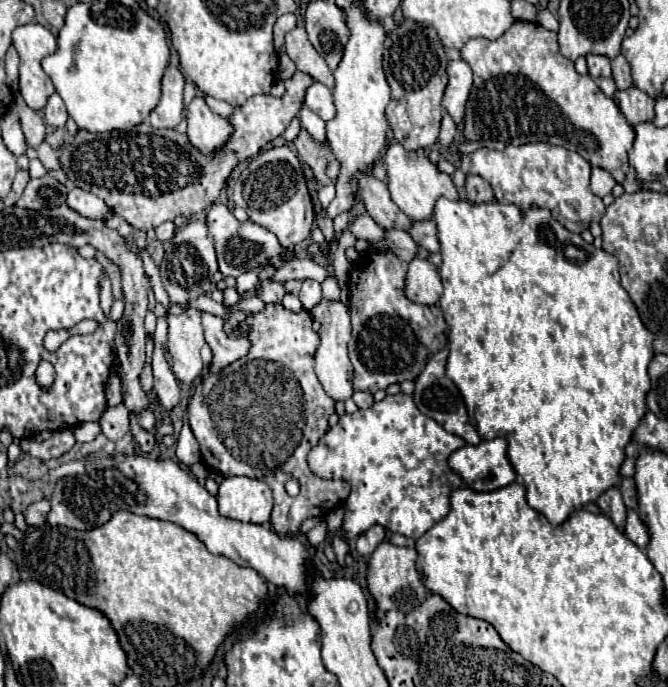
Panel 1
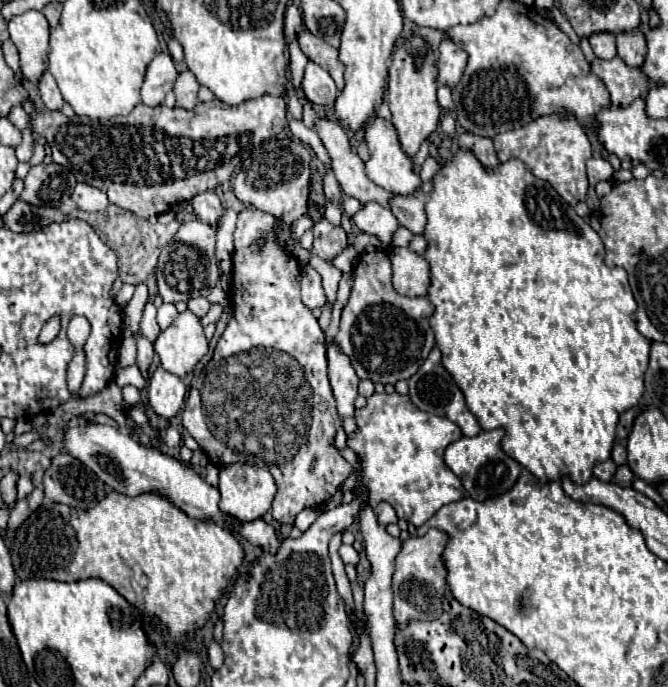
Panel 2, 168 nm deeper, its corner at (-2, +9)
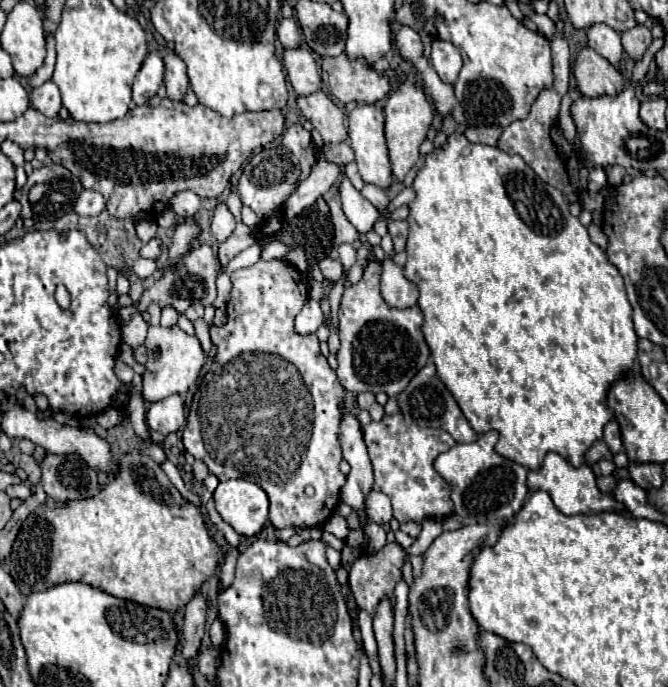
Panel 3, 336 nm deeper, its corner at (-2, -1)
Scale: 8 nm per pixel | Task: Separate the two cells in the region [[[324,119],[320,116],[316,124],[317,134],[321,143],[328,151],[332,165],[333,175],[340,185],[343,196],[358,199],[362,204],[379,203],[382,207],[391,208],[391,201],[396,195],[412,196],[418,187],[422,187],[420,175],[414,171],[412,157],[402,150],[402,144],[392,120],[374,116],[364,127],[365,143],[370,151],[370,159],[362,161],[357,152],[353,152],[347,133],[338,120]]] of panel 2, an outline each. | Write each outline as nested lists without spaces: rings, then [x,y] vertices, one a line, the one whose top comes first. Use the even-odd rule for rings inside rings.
[[[320,116],[316,124],[316,130],[319,138],[321,139],[321,143],[323,143],[326,151],[328,151],[330,161],[332,161],[331,170],[333,171],[333,175],[335,176],[335,179],[337,179],[337,182],[343,191],[343,196],[358,199],[358,201],[361,201],[362,204],[373,202],[379,203],[382,207],[391,208],[391,201],[394,199],[393,193],[375,185],[373,181],[368,178],[365,170],[365,161],[360,159],[357,152],[353,152],[353,149],[348,141],[349,139],[346,133],[347,130],[340,125],[338,120],[333,118],[330,119],[331,121],[328,121],[328,119],[324,119],[324,116]]]
[[[374,116],[366,127],[364,127],[363,131],[365,143],[368,145],[370,151],[370,159],[365,162],[365,170],[368,178],[375,185],[393,193],[394,196],[412,196],[418,187],[422,187],[422,179],[414,171],[412,157],[406,155],[406,152],[402,150],[402,144],[400,144],[400,139],[392,120],[389,121],[379,116]]]

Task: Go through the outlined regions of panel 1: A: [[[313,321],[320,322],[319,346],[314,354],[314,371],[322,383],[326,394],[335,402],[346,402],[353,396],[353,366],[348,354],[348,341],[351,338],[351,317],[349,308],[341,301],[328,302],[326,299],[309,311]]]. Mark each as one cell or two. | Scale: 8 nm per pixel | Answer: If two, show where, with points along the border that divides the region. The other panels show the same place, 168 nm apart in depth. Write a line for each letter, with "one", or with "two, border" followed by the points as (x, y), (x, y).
A: one

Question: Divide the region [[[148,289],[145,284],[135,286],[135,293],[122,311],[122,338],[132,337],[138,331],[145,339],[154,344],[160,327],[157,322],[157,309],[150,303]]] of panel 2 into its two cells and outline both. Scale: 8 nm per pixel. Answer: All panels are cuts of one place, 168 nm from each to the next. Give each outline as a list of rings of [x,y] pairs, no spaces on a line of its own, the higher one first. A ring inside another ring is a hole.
[[[145,284],[135,286],[135,293],[122,311],[122,338],[132,337],[140,331],[140,323],[146,304],[151,301]]]
[[[152,303],[146,304],[139,327],[144,338],[154,344],[161,330],[157,322],[157,309]]]

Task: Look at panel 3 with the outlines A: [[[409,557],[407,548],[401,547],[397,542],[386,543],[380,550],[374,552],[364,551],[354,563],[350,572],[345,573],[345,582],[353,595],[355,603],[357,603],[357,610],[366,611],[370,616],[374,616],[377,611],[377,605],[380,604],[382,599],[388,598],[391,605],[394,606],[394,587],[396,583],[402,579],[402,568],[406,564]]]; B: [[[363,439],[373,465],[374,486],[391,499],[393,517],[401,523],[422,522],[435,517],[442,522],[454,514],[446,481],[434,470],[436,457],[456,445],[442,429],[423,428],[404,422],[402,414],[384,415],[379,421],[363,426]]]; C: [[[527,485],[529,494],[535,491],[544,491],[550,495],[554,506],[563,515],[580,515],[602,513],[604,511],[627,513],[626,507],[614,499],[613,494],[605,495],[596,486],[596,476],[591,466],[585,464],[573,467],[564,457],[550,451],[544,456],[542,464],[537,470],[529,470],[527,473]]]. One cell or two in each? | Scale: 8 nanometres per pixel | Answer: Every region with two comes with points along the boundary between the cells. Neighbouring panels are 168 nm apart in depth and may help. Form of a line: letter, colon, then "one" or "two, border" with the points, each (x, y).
A: one
B: one
C: one

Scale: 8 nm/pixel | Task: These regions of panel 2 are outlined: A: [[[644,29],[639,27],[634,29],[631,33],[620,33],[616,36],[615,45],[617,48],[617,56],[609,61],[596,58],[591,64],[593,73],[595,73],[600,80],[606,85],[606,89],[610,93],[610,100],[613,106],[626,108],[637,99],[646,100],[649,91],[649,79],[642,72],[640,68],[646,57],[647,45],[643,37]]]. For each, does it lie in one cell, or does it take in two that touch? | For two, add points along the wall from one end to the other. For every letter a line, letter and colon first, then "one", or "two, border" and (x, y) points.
A: two, border (616, 56), (619, 56), (629, 66), (638, 68)

